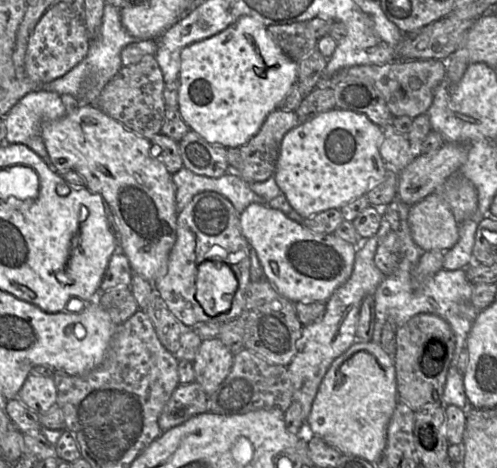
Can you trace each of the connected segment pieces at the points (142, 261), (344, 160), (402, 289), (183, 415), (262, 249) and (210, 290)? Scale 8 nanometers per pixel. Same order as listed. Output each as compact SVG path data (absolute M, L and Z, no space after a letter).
M80 103L79 108L73 113L67 114L59 120L44 123L42 126L42 138L52 163L51 167L56 172L58 172L58 174L66 173L68 171L74 171L80 174L82 177L85 178L87 182L87 189L89 189L91 192L100 194L103 200L108 203L114 214L116 224L119 229L120 243L122 246L123 254L127 256L133 272L144 277L151 283L155 283L157 279L163 277L167 272L168 257L177 237L178 214L176 211L176 190L173 183L173 175L168 172L163 162L157 157L151 142L145 137L130 130L121 122L110 117L95 104L91 103Z
M340 109L323 112L306 122L300 122L285 134L273 177L289 204L304 219L329 209L340 209L366 195L384 179L386 168L379 151L382 141L382 128L362 113Z
M398 199L392 203L395 205L400 219L400 228L397 234L400 239L401 261L393 274L383 278L373 294L375 324L372 341L380 344L382 328L386 321L394 322L399 327L417 314L429 313L448 322L454 335L455 350L446 376L442 402L445 405L455 405L465 412L465 410L469 410L469 401L464 391L463 375L459 374L455 365L462 349L466 347L468 334L480 312L471 303L474 285L468 281L465 269L441 269L424 284L415 282L412 278L412 270L424 251L414 243L410 234L407 222L410 206Z
M197 382L179 385L165 404L158 420L162 432L193 416L208 412L209 395Z
M251 203L239 219L242 234L257 253L264 277L291 302L325 303L351 276L357 248L334 233L312 232L280 210L258 203Z
M204 261L199 265L195 296L208 316L227 312L231 308L237 287L235 274L227 264Z

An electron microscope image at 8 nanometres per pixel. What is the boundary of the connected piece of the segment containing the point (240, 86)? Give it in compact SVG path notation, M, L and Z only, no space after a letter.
M242 16L220 33L210 38L192 43L182 50L181 69L179 75L180 87L178 96L178 109L184 122L188 125L190 130L197 132L209 144L213 146L223 146L224 148L239 148L245 145L258 133L266 117L277 109L278 104L288 94L292 86L297 82L297 77L298 62L286 55L279 45L271 38L267 31L267 26L251 16Z

